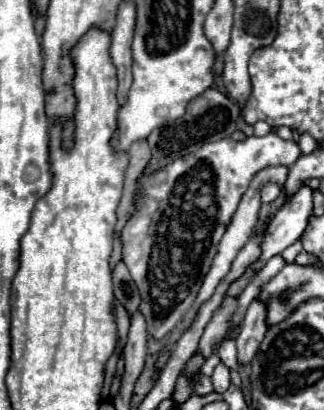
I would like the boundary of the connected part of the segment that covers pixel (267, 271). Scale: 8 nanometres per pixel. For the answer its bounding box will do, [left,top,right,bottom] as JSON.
[255,254,285,286]

